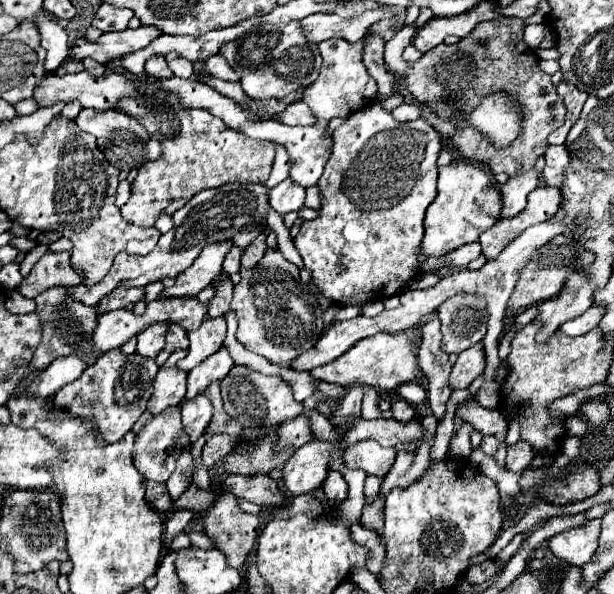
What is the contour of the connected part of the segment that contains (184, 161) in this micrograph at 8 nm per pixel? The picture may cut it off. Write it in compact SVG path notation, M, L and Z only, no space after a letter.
M172 92L130 96L130 100L120 100L114 110L134 116L142 126L146 126L148 134L162 144L160 158L138 170L130 200L122 206L122 216L130 224L154 226L156 218L172 200L190 200L206 188L218 188L228 182L264 184L270 176L276 154L270 142L252 140L242 136L242 132L234 132L206 110L182 108L178 96Z

